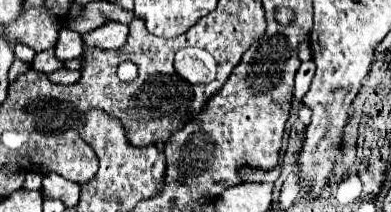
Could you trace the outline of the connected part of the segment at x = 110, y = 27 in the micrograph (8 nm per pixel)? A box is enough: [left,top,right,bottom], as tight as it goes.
[81,22,129,50]

